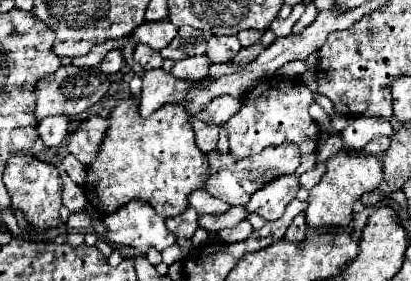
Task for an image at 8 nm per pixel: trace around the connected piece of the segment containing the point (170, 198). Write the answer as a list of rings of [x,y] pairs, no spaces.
[[[122,98],[108,116],[108,130],[96,158],[88,164],[84,194],[100,214],[112,214],[130,200],[148,202],[158,216],[176,216],[188,208],[186,196],[202,188],[208,176],[206,154],[198,150],[190,116],[184,106],[164,104],[158,112],[142,118],[138,102]]]

